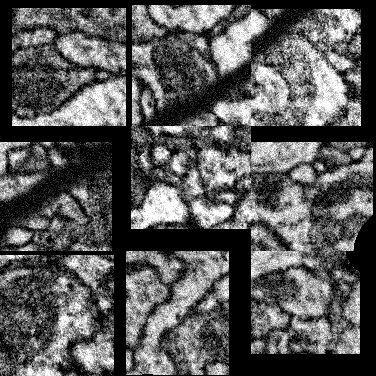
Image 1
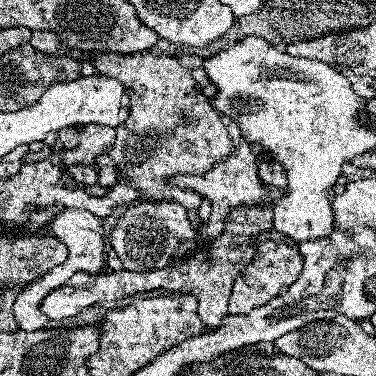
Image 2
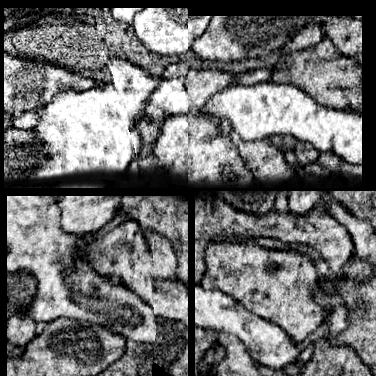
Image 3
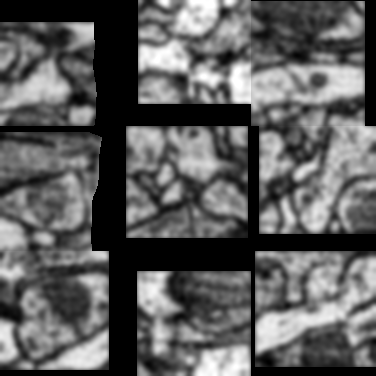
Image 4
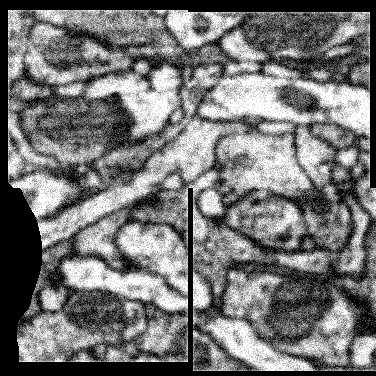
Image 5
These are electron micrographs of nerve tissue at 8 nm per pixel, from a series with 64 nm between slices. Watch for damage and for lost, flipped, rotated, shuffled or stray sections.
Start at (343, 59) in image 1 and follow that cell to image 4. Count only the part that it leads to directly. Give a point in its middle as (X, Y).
(45, 239)

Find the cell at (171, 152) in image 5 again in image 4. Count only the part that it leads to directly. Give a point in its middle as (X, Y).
(193, 155)

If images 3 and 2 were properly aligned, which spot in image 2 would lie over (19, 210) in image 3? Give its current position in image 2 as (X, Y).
(375, 206)

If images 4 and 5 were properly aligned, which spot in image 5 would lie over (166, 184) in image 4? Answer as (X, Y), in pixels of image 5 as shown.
(219, 194)

